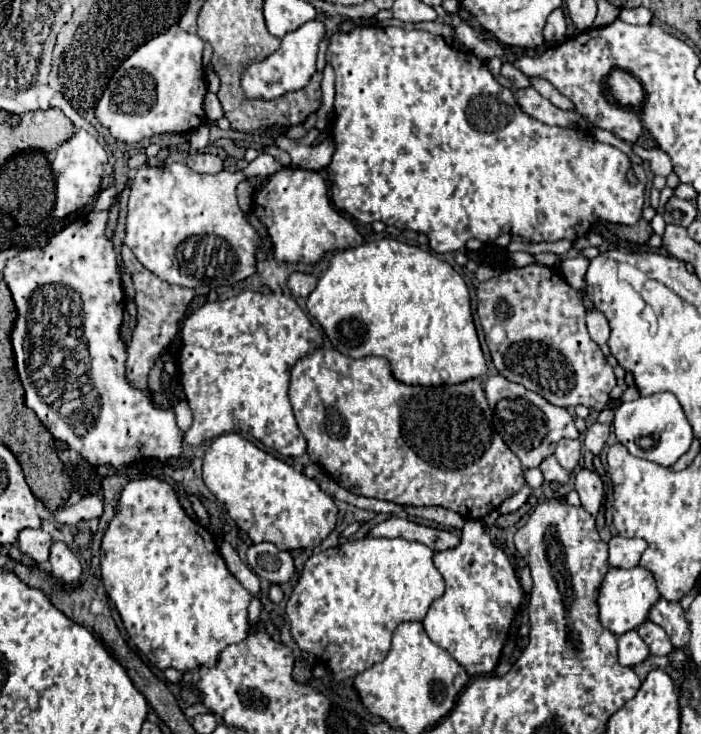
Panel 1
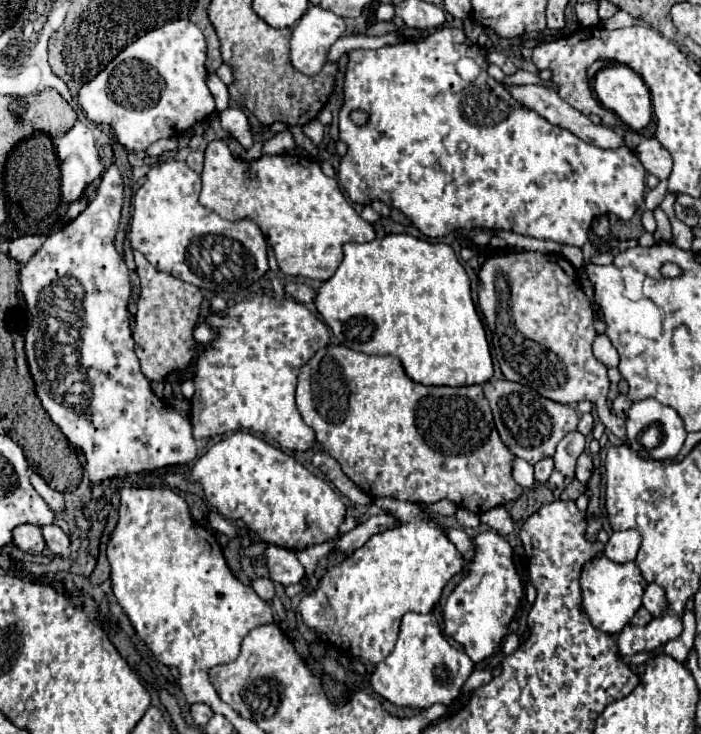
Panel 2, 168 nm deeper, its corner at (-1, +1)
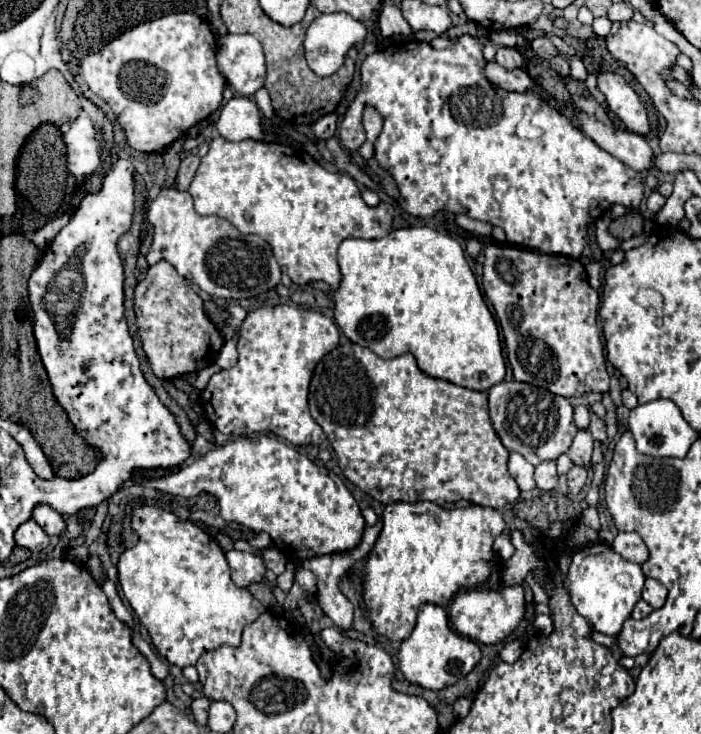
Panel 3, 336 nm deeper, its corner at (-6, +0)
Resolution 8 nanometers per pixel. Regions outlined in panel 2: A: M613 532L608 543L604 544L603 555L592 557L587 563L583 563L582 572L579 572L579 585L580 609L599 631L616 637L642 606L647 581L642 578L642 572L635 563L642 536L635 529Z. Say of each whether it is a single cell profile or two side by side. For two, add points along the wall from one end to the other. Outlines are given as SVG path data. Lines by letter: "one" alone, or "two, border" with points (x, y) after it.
A: two, border (603, 555), (605, 554), (615, 562), (634, 562)

